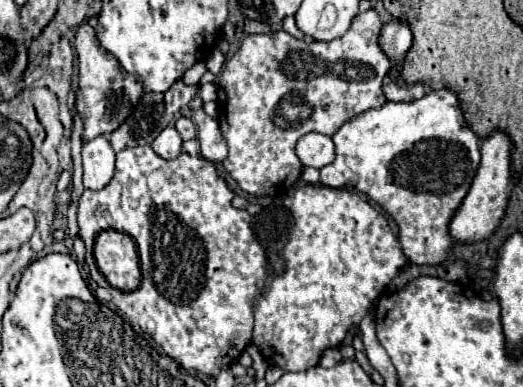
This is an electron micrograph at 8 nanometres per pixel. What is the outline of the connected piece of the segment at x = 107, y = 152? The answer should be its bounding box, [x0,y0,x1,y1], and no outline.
[83,137,115,189]

